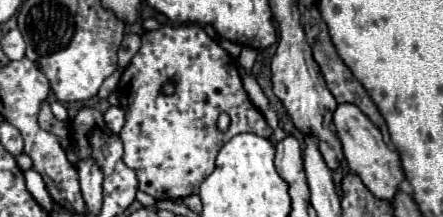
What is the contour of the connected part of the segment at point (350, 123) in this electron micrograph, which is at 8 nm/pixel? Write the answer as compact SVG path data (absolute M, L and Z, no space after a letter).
M338 104L332 116L332 124L334 124L334 132L340 138L342 150L344 150L344 158L350 166L352 172L356 172L364 186L382 200L392 200L396 190L400 188L400 182L404 178L402 168L400 168L400 156L396 150L390 150L384 140L380 130L366 118L366 114L362 114L362 110L356 104Z

